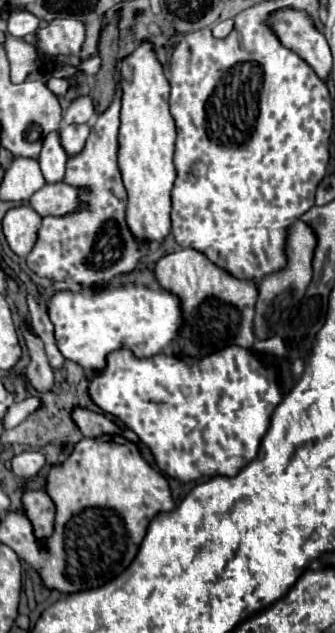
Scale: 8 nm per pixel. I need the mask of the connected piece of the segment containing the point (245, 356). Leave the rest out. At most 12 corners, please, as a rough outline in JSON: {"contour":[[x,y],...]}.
{"contour":[[240,346],[108,356],[92,400],[180,482],[236,476],[282,400]]}

